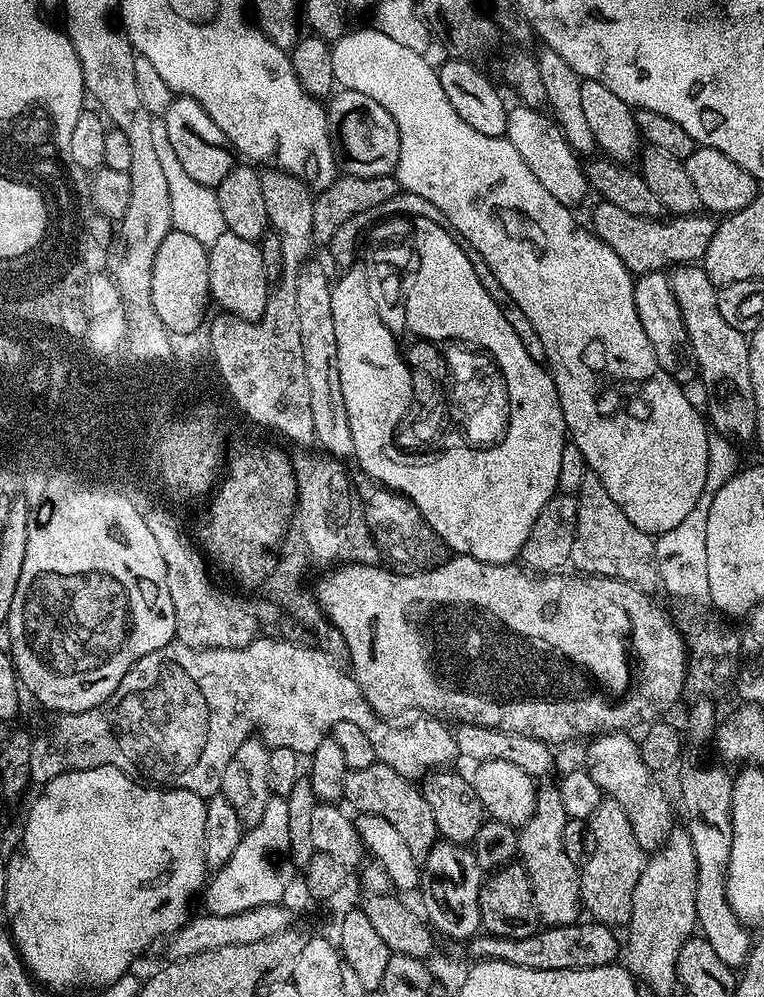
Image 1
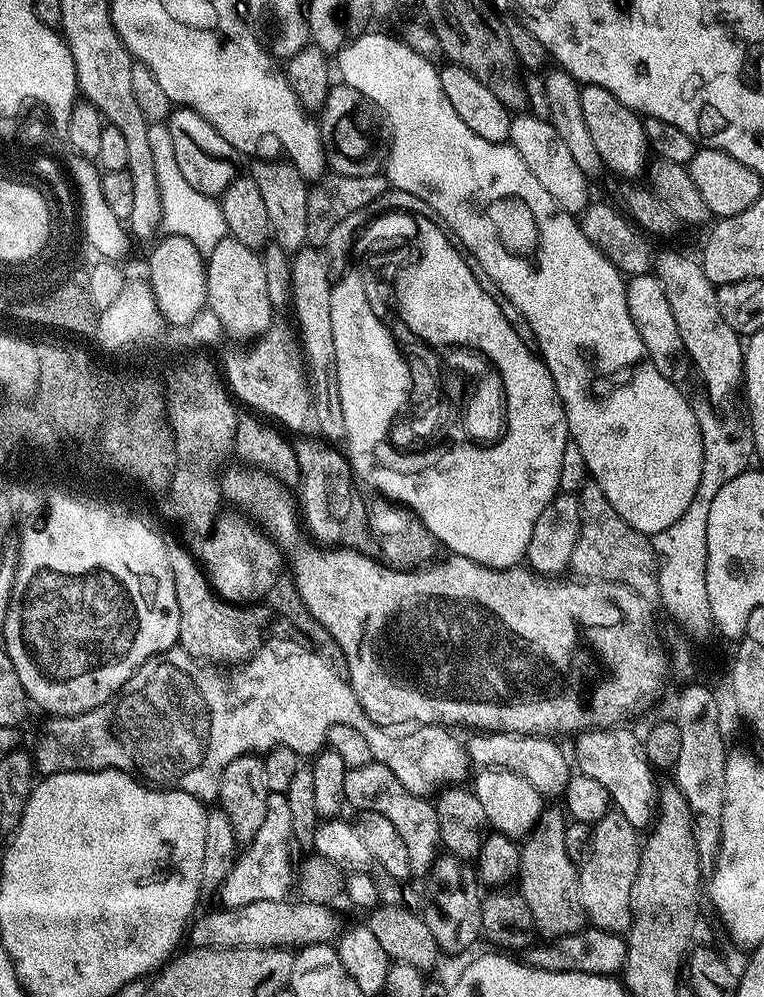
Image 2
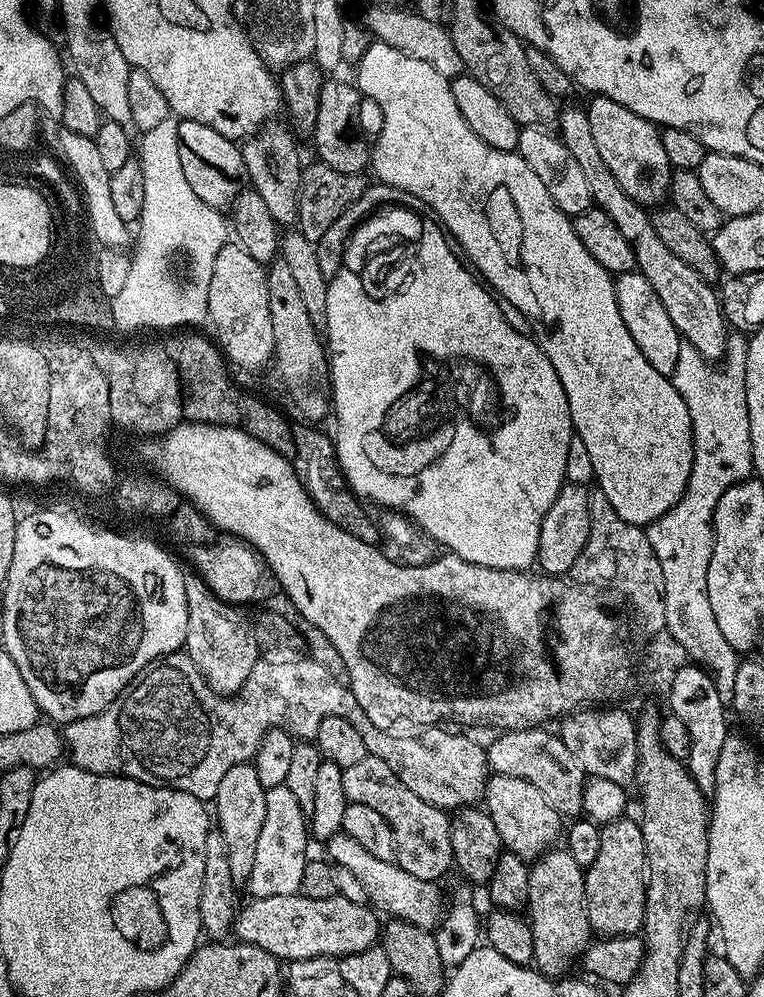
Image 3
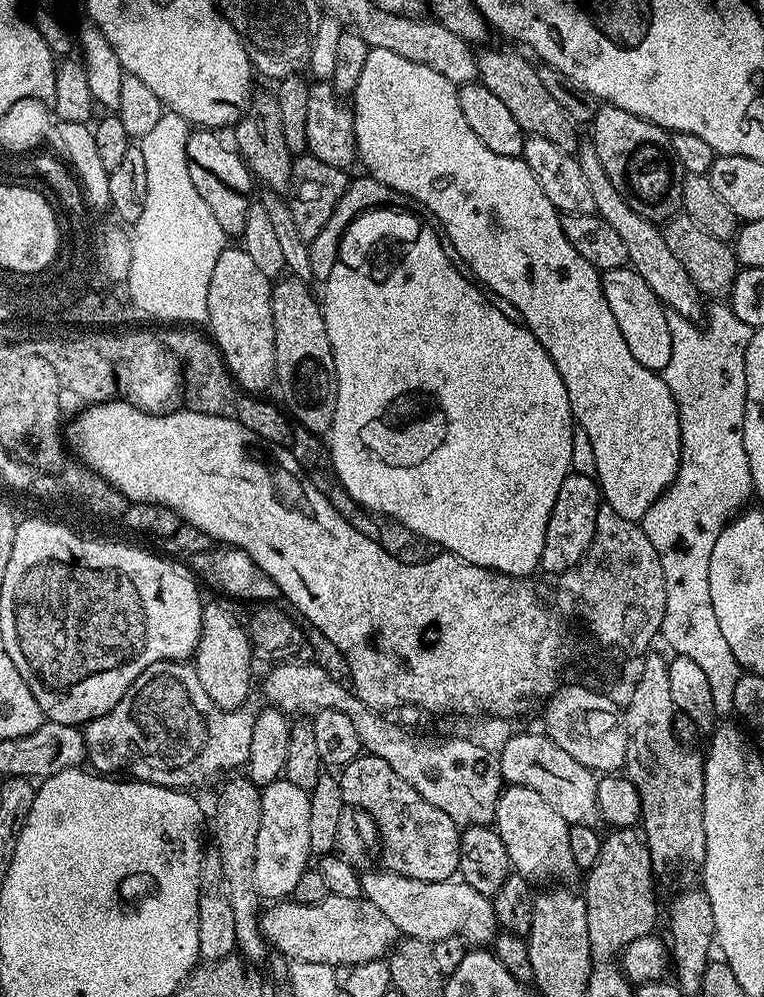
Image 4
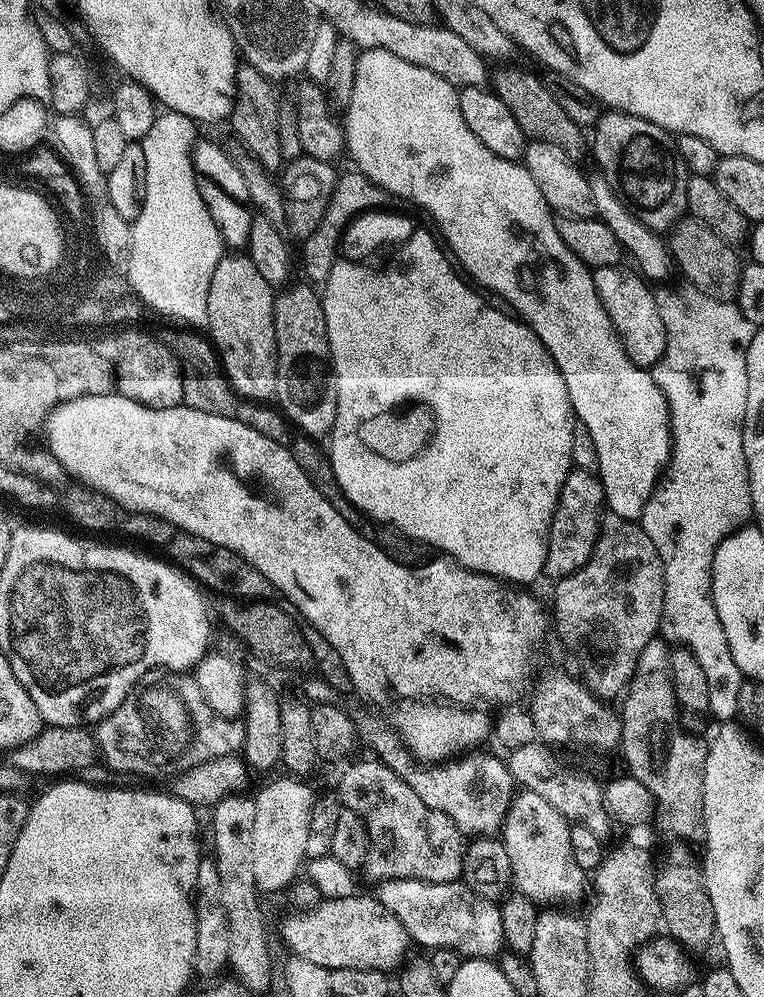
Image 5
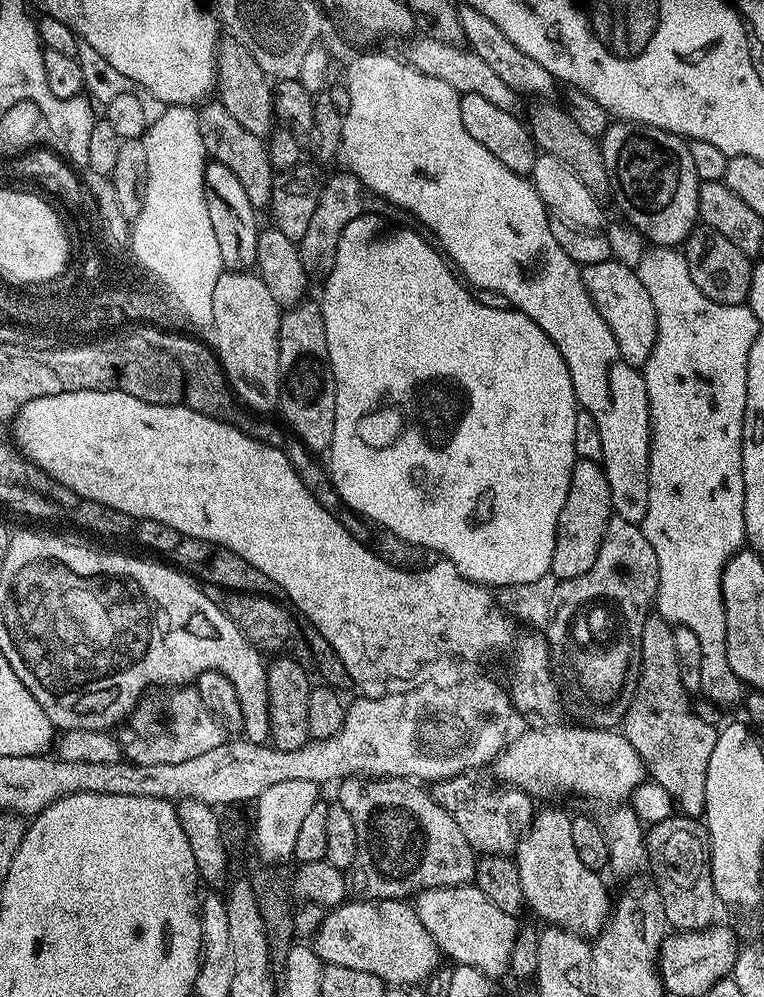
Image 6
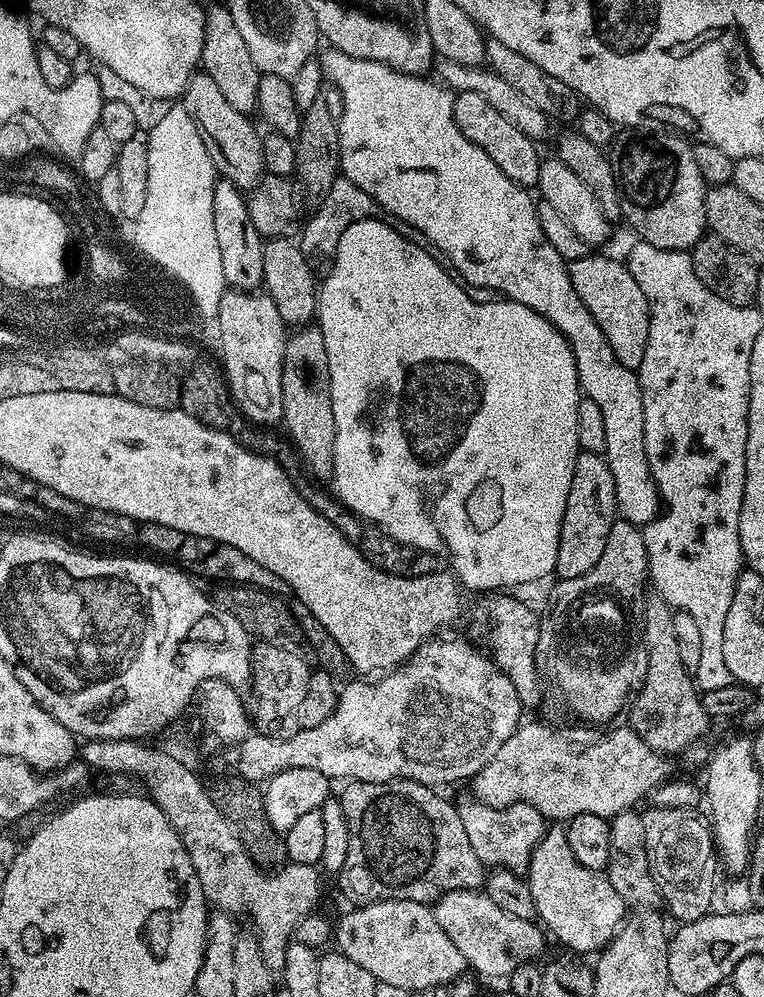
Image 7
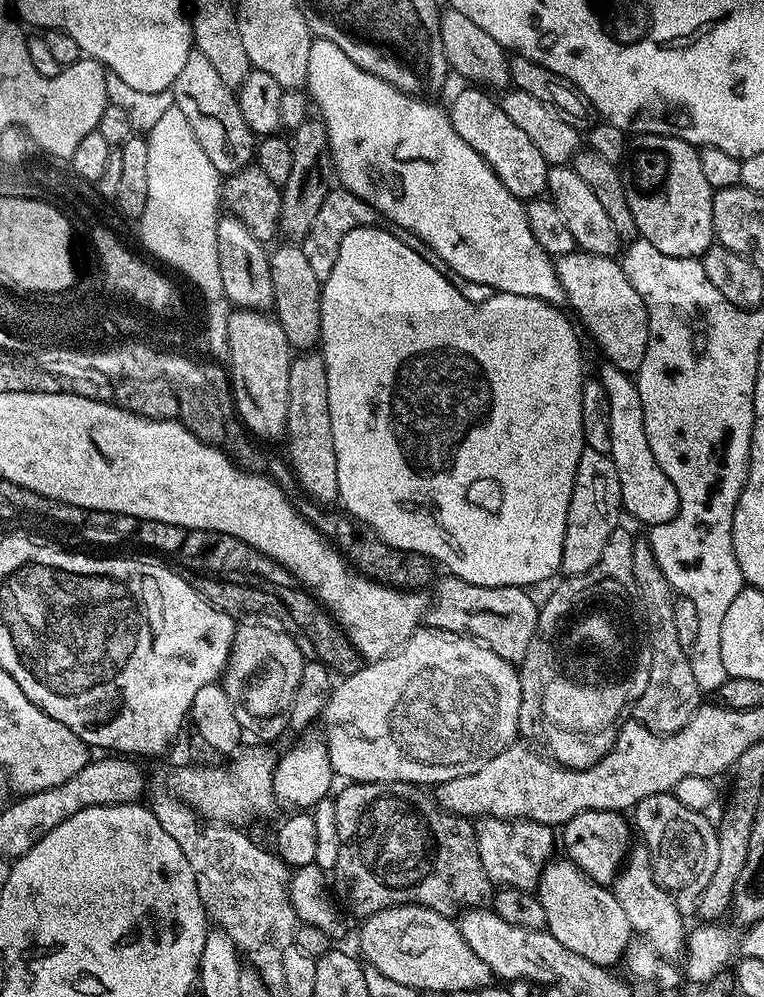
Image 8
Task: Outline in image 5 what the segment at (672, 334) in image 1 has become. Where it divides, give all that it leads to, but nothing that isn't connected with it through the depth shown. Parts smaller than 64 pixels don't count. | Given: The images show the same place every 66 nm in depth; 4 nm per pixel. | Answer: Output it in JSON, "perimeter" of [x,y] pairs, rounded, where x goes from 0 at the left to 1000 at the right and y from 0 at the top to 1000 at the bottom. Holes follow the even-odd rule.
{"perimeter":[[[805,265],[779,270],[775,275],[777,291],[783,291],[783,299],[793,315],[798,315],[798,323],[804,323],[804,331],[812,336],[822,358],[835,368],[852,371],[872,351],[872,327],[866,327],[866,315],[861,311],[859,293],[848,290],[849,282],[839,277],[836,272],[817,268]]]}

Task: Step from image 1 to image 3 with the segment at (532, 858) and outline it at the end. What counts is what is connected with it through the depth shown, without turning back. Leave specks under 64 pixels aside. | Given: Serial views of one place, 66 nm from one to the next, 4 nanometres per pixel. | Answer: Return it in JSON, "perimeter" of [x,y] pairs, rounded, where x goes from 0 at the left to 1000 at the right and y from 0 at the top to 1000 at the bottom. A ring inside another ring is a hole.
{"perimeter":[[[728,849],[695,864],[691,880],[694,897],[688,922],[698,935],[698,964],[703,975],[711,979],[738,981],[745,978],[776,942],[772,921],[767,917],[767,889],[764,888],[766,872],[746,861],[737,850]]]}

